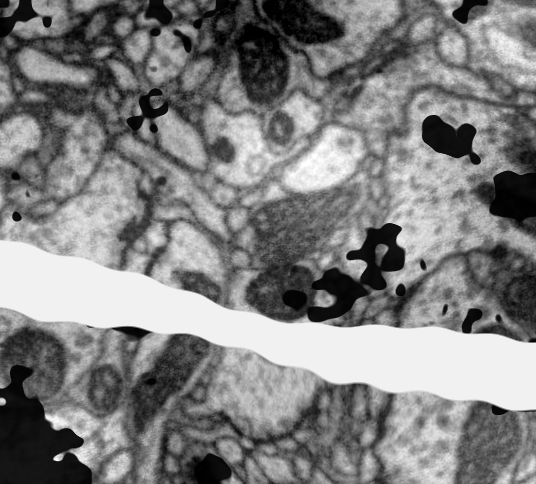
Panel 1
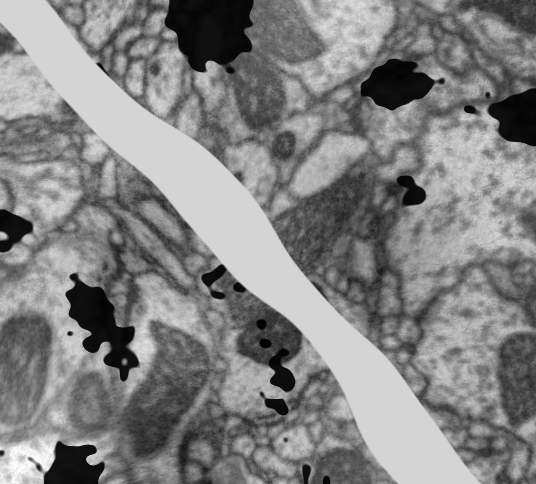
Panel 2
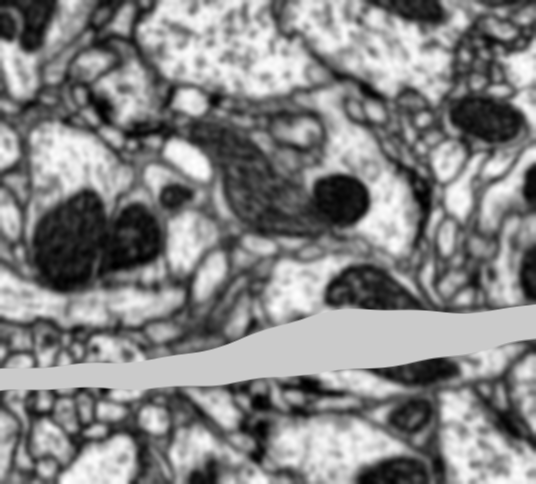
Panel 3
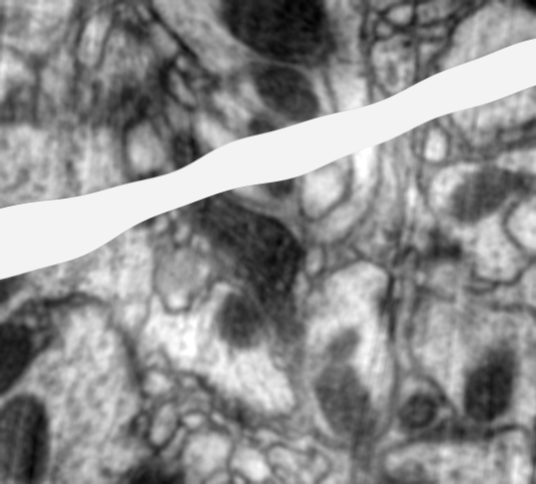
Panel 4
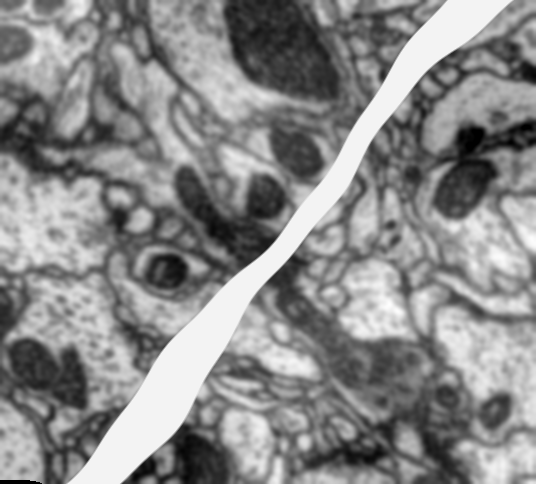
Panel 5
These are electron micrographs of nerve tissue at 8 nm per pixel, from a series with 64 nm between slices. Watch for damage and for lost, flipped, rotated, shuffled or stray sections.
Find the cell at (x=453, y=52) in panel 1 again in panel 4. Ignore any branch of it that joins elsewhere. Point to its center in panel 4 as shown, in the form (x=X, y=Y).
(x=90, y=46)

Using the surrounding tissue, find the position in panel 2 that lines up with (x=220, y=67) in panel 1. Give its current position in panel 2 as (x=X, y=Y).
(x=212, y=91)

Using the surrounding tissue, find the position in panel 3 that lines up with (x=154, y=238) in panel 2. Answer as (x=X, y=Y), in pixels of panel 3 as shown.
(x=216, y=308)

